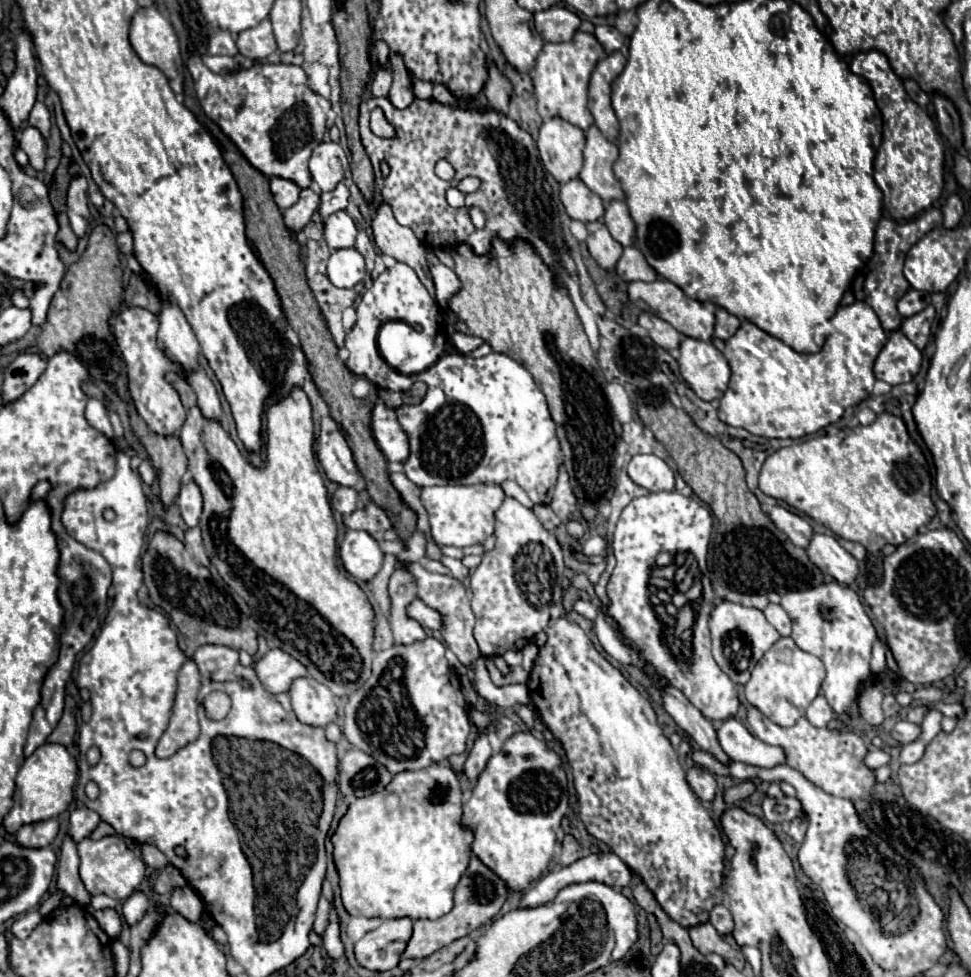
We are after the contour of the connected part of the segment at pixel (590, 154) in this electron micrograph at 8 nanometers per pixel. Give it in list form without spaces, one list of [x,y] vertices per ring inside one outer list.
[[[593,125],[585,131],[587,145],[583,149],[583,169],[579,179],[597,193],[605,203],[613,199],[625,199],[621,183],[613,175],[613,163],[619,157],[619,149],[615,143],[607,141],[601,131]]]

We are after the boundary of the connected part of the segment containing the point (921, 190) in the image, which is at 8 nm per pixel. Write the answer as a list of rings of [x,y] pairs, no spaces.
[[[879,51],[857,53],[849,69],[869,81],[877,107],[883,115],[883,143],[873,161],[873,179],[883,191],[883,203],[895,221],[913,219],[913,215],[931,207],[943,191],[943,143],[935,129],[936,124],[917,103],[909,99],[901,79],[893,73],[889,61]]]

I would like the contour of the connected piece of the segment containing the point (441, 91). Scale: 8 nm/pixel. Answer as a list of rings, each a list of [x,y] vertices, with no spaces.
[[[435,85],[435,87],[433,87],[433,99],[435,99],[435,101],[439,101],[441,105],[453,105],[455,101],[462,103],[455,99],[455,97],[453,97],[453,95],[443,87],[443,85]]]

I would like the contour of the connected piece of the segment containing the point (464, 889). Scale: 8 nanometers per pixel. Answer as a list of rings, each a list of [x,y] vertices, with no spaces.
[[[471,855],[467,871],[461,875],[461,879],[459,879],[459,883],[455,887],[455,897],[453,897],[455,905],[453,905],[453,909],[447,915],[443,915],[443,917],[439,917],[435,921],[415,919],[413,921],[413,935],[411,935],[411,939],[409,939],[409,943],[407,943],[405,951],[403,951],[403,957],[423,959],[423,957],[439,951],[441,947],[453,943],[455,939],[465,937],[467,933],[471,933],[477,927],[491,921],[499,913],[505,899],[507,899],[505,883],[501,883],[501,879],[497,879],[497,875],[493,875],[493,871],[489,871],[475,855]]]

